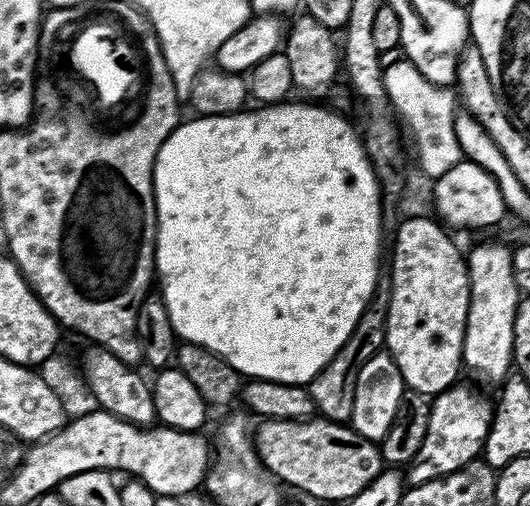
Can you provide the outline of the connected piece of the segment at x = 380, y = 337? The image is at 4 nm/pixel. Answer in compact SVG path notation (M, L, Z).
M384 282L377 287L372 295L372 300L364 309L358 326L350 334L350 338L339 350L336 357L327 364L320 373L306 385L310 398L314 402L316 412L323 419L332 420L338 424L351 421L354 410L354 387L356 383L356 371L376 352L381 351L386 344L386 329L388 326L388 303L392 297L391 283Z

